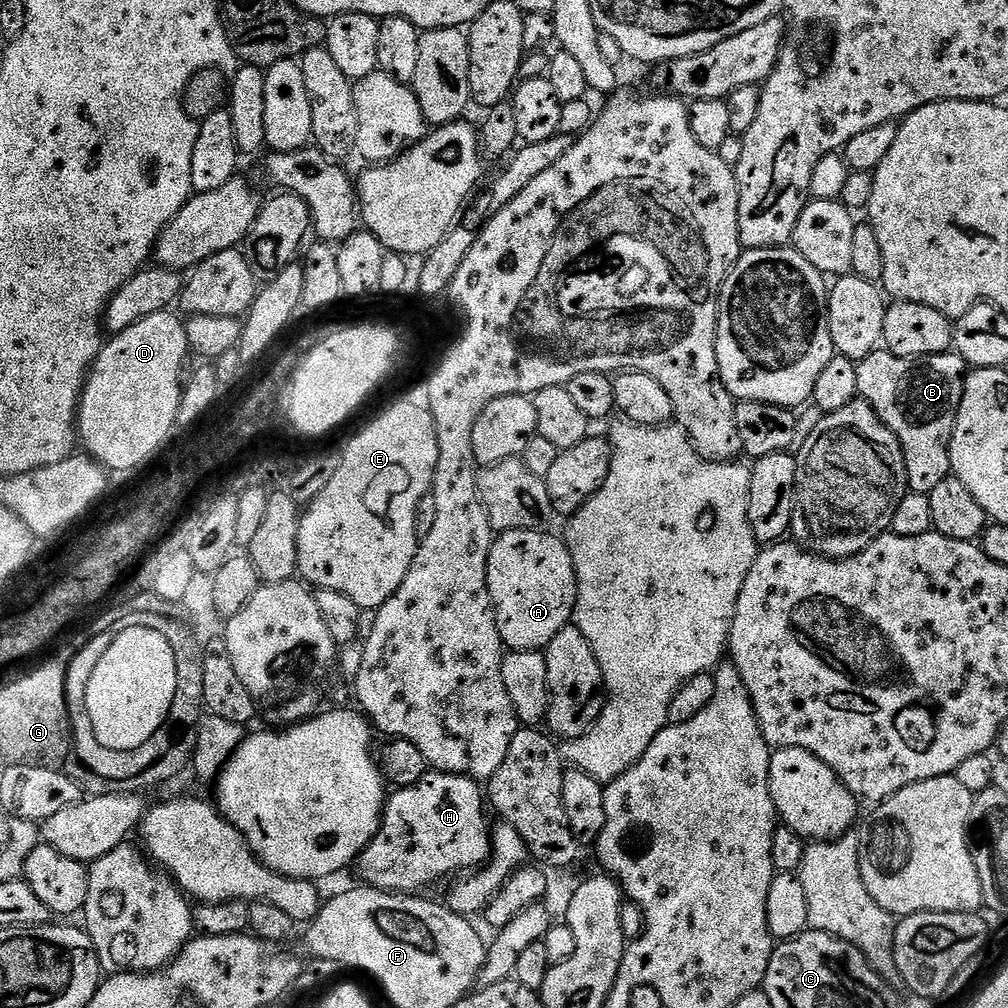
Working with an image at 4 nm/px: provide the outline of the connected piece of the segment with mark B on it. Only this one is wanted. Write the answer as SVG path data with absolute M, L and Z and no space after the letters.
M877 350L872 352L865 360L859 361L856 365L858 370L858 390L860 396L870 407L878 414L878 418L886 425L894 434L894 438L898 438L900 449L904 455L904 465L906 466L906 478L911 491L927 496L939 486L940 483L946 482L946 478L952 475L952 463L950 462L950 438L954 434L954 426L956 425L956 411L962 402L962 394L964 393L964 378L966 375L966 365L962 357L957 356L955 351L949 350L943 352L941 356L922 356L919 358L909 358L906 356L896 356L887 350Z

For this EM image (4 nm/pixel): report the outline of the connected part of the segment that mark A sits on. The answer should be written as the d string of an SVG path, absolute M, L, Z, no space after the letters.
M530 528L499 533L488 555L488 593L492 595L492 611L496 614L500 639L509 649L534 652L547 648L558 630L573 623L576 611L576 571L563 539L559 535L551 536L548 530Z

